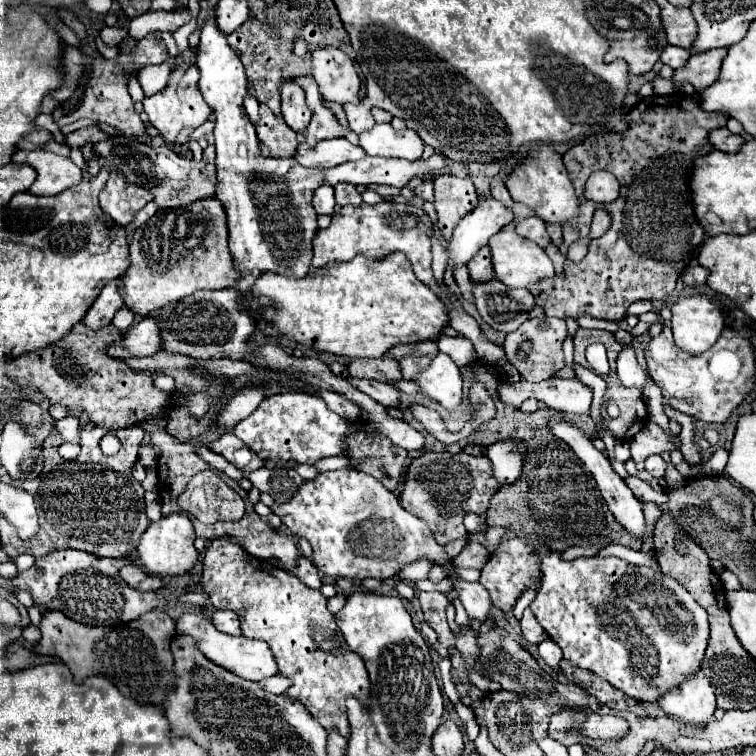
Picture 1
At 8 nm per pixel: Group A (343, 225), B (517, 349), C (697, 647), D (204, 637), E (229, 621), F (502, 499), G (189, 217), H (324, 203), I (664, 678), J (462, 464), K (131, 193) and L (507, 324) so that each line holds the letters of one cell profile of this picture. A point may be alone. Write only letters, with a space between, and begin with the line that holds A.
A
B
C I
D
E
F
G
H
J
K
L

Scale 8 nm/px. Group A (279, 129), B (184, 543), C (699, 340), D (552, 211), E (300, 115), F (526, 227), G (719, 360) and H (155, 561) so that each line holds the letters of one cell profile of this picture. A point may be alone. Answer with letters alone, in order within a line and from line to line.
A
B H
C
D
E
F
G

